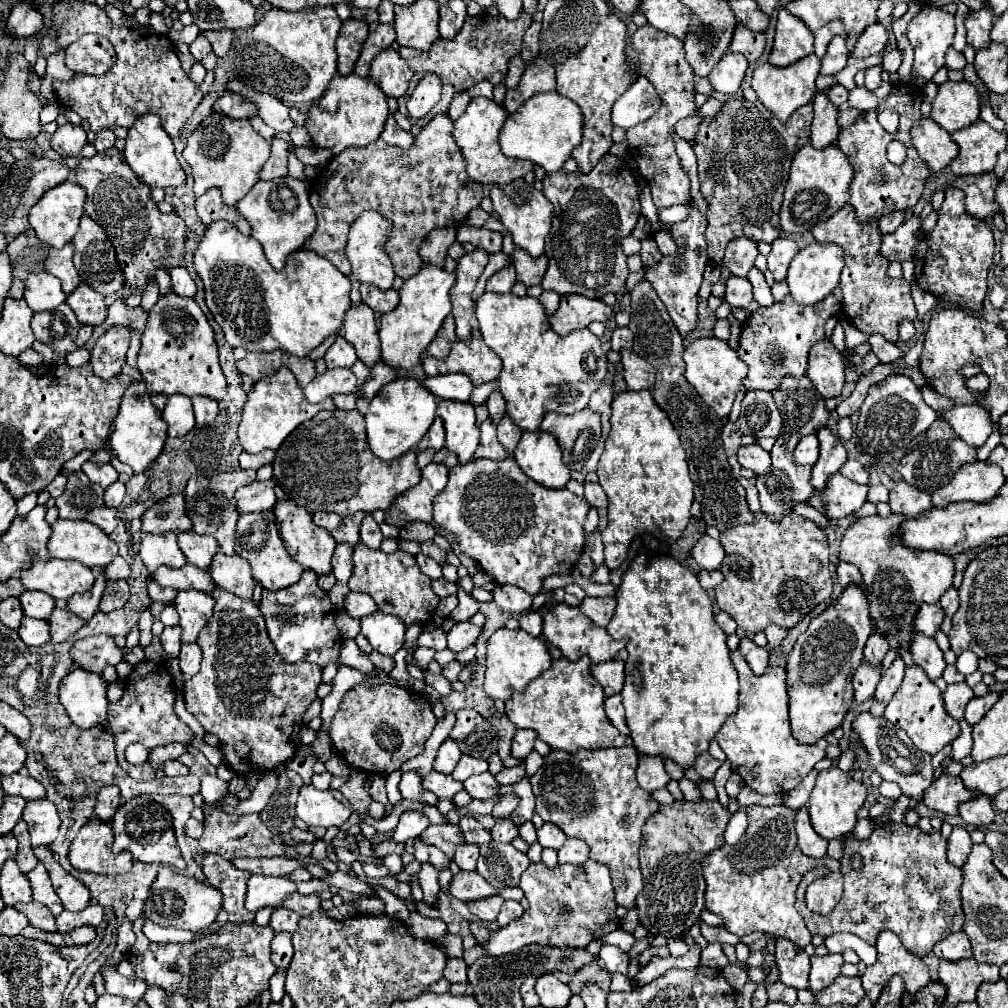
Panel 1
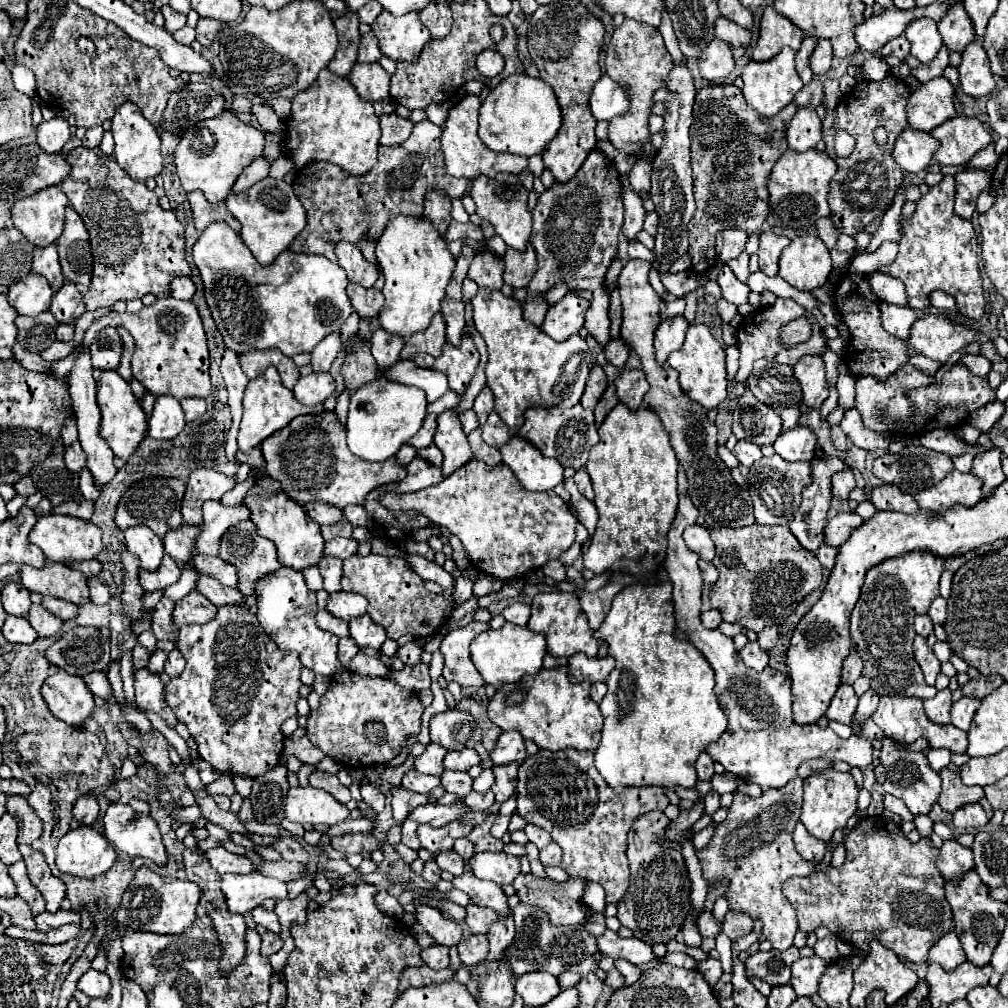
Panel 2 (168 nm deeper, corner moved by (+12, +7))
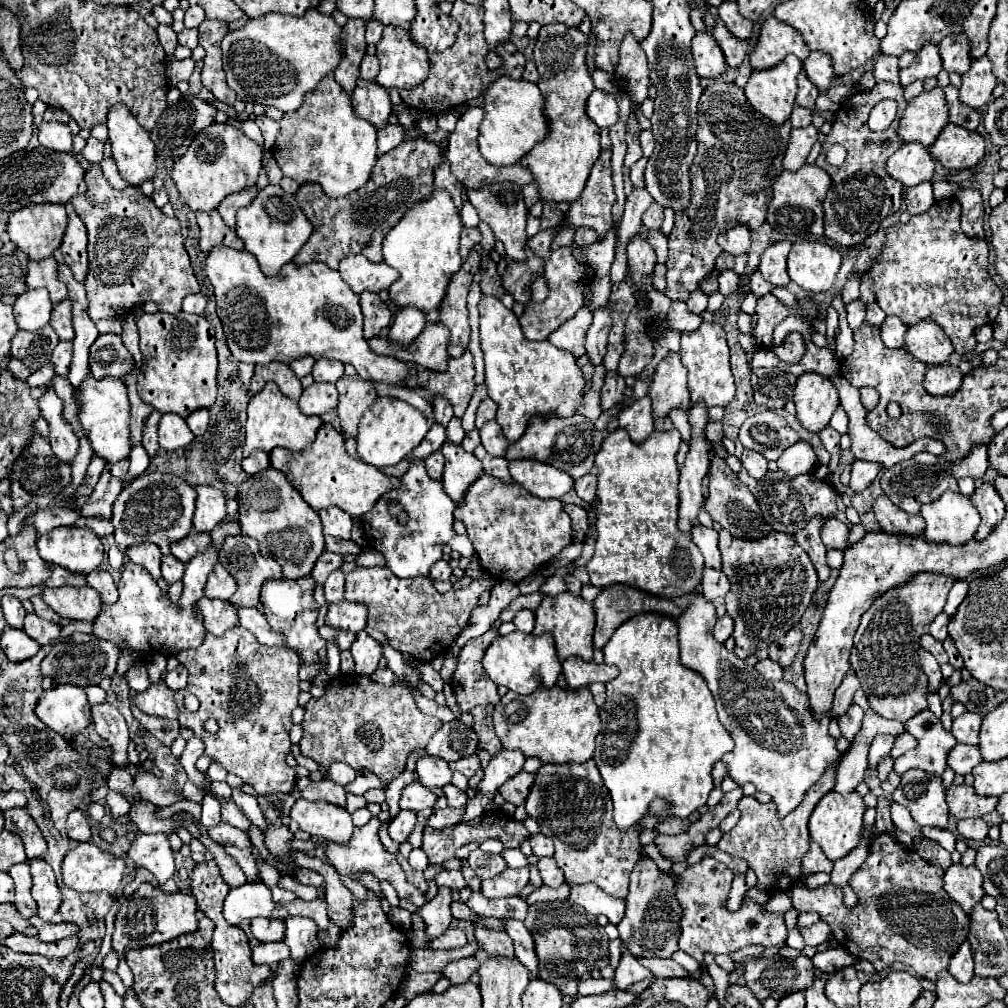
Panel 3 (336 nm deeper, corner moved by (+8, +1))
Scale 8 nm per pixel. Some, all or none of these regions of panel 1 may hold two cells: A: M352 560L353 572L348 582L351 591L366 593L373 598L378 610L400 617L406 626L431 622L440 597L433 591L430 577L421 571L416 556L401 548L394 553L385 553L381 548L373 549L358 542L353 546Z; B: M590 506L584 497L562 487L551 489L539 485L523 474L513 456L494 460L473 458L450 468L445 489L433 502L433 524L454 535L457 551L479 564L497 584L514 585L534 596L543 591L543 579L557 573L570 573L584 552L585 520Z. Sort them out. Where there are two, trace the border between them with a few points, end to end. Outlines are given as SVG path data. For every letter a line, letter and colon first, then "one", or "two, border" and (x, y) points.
A: one
B: one

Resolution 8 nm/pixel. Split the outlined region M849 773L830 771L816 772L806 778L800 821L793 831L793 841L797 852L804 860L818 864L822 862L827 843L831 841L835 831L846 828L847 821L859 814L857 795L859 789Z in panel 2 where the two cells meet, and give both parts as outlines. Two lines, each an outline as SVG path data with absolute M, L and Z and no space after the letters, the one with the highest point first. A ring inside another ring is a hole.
M833 769L816 772L814 775L807 777L804 783L800 822L807 828L809 834L824 843L829 843L835 831L846 828L847 821L853 815L859 814L857 809L859 789L857 787L851 774Z
M800 821L796 824L796 828L793 831L793 841L797 852L804 860L812 862L814 865L823 861L827 843L809 834L807 828Z

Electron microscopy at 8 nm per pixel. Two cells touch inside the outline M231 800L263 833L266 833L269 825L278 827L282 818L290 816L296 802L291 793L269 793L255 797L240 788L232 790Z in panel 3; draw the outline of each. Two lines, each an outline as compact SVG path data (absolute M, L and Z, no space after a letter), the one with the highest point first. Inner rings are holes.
M240 788L232 790L232 802L235 803L235 806L238 806L239 809L243 811L243 814L250 818L252 824L258 826L263 833L266 833L267 823L266 818L263 817L261 808L259 808L257 799L255 796L246 794Z
M269 793L256 796L263 817L269 825L278 827L282 818L290 816L296 798L291 793Z

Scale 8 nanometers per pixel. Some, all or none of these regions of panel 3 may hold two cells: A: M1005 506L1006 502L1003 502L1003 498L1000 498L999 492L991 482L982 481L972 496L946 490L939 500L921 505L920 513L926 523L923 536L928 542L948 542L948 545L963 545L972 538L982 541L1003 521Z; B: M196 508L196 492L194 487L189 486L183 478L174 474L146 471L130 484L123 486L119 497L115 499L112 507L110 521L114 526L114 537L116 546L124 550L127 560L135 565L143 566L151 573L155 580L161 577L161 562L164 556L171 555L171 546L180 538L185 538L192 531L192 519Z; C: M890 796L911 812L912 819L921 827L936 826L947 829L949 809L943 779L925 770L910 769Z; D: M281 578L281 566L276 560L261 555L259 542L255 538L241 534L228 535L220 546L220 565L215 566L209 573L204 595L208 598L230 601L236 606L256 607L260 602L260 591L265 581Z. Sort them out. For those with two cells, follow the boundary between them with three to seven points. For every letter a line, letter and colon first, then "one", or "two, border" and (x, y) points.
A: two, border (971, 496), (970, 499), (980, 517), (974, 537)
B: two, border (124, 550), (129, 545), (151, 542), (159, 548), (163, 556)
C: one
D: two, border (219, 565), (234, 580), (237, 586), (230, 596), (230, 600)

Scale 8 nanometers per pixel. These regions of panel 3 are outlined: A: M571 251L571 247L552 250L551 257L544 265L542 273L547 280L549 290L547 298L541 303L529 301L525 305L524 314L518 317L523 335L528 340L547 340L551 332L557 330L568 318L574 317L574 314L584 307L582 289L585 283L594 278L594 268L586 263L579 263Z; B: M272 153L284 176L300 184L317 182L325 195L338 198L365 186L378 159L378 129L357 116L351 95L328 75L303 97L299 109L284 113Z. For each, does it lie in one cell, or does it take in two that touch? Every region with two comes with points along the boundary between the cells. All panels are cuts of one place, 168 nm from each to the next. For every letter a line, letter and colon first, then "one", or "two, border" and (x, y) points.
A: one
B: one

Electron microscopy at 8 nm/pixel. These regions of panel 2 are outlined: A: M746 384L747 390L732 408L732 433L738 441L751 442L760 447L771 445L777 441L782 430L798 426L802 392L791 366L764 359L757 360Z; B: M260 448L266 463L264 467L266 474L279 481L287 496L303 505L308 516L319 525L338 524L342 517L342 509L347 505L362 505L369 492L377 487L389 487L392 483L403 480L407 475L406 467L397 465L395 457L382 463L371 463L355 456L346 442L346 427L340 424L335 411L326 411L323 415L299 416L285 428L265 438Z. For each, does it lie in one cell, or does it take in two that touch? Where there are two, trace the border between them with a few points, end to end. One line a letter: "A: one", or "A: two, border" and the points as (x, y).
A: two, border (747, 390), (777, 414), (784, 428)
B: two, border (303, 505), (309, 501), (322, 500), (341, 509)

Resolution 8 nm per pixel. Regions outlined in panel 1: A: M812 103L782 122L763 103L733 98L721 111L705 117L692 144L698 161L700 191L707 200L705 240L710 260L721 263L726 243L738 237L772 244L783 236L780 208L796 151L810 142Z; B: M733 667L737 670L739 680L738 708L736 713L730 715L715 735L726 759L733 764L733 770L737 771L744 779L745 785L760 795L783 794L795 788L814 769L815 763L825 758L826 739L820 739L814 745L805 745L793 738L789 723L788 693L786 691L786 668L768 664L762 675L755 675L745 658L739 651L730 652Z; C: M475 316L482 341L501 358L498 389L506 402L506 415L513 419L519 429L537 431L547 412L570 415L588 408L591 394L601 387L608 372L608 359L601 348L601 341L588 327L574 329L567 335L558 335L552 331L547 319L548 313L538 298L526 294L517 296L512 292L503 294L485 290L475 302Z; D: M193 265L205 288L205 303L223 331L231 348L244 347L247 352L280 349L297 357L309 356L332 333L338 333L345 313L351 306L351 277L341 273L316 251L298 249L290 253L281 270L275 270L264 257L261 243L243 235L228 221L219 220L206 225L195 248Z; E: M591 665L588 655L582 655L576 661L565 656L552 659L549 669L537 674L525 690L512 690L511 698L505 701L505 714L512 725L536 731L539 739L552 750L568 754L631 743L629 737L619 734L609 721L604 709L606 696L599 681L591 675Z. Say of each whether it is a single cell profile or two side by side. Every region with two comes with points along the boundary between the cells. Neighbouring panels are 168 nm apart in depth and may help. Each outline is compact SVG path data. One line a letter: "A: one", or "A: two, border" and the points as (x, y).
A: one
B: one
C: one
D: one
E: one

